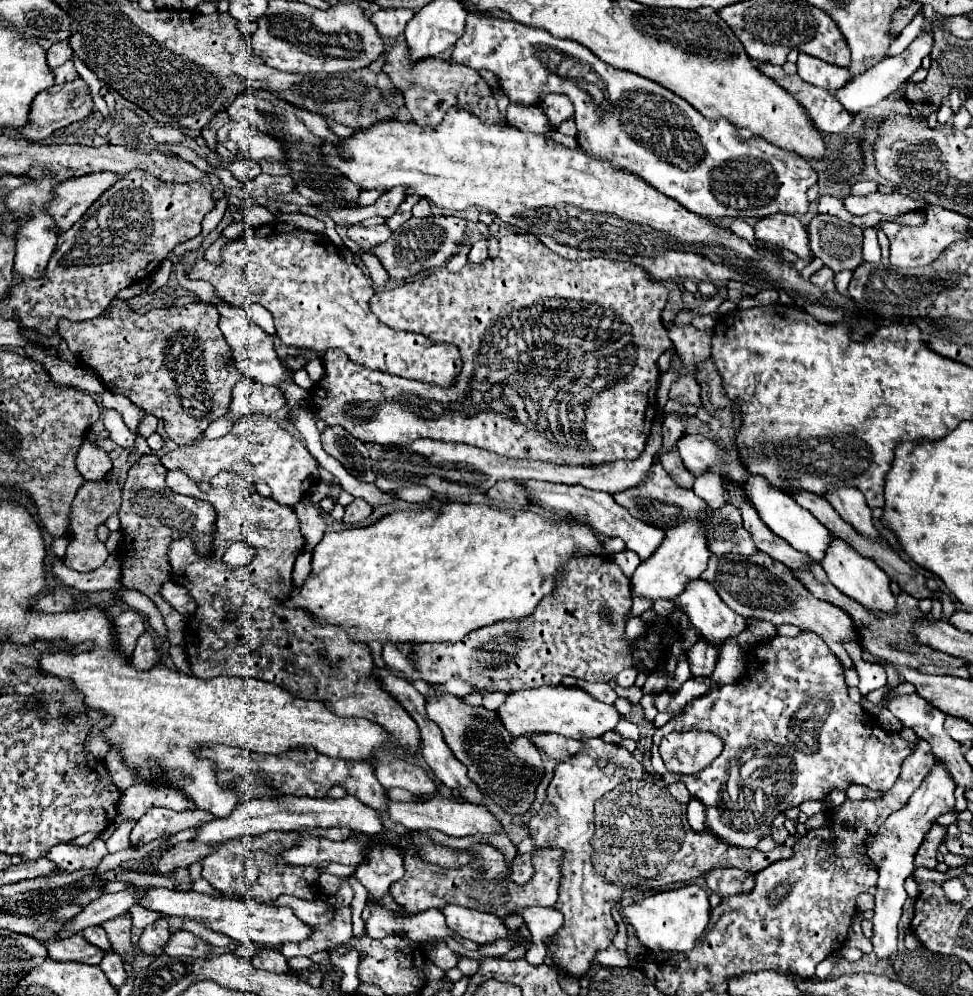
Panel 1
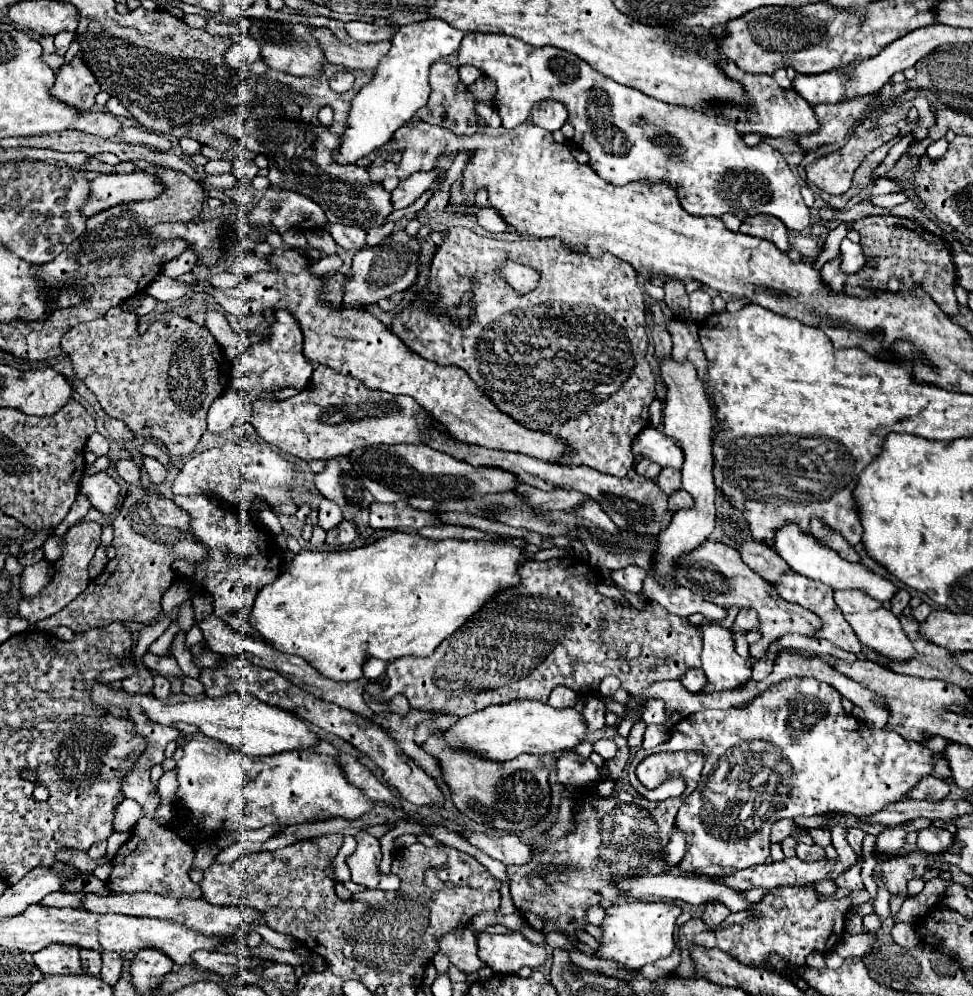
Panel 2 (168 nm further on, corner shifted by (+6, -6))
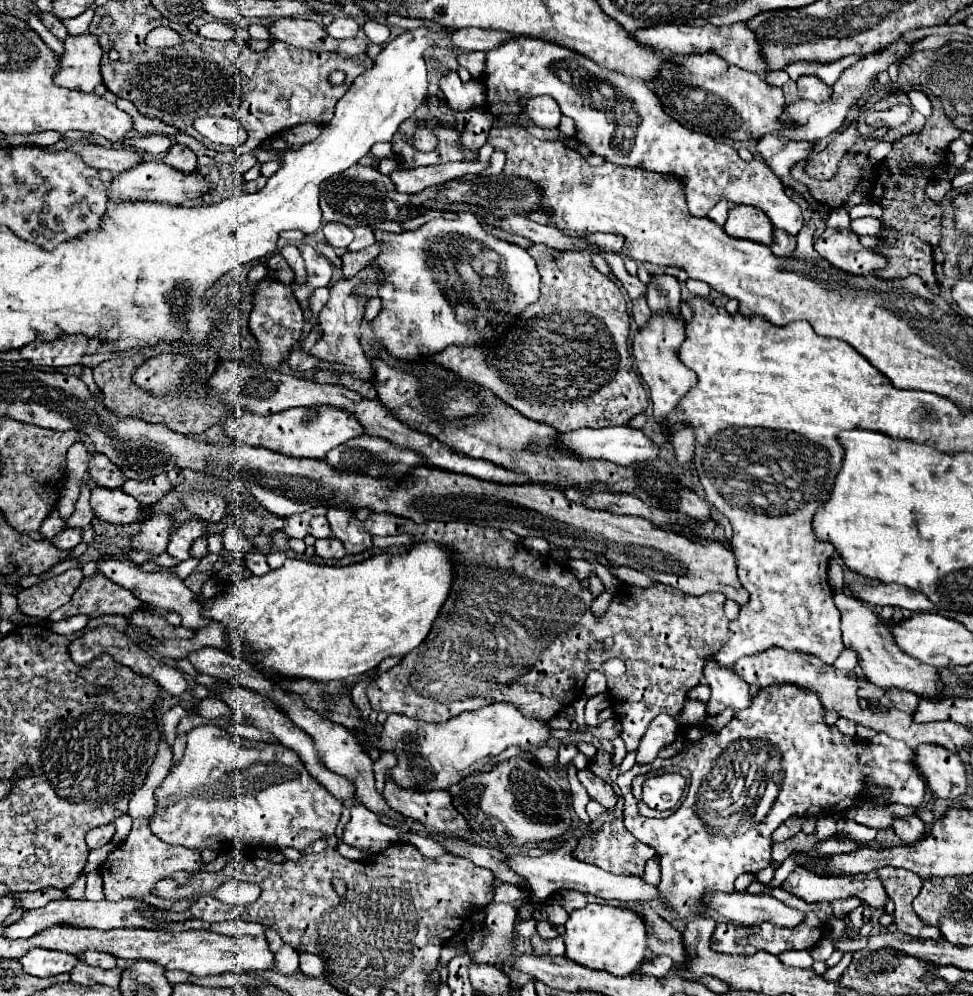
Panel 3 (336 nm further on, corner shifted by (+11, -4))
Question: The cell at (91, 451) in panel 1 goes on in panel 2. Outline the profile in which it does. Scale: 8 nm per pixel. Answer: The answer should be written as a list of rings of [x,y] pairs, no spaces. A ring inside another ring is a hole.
[[[101,471],[95,475],[85,475],[85,479],[81,481],[81,493],[87,495],[91,505],[99,513],[111,515],[117,509],[121,487],[117,485],[117,481],[113,477],[109,477],[107,473]]]

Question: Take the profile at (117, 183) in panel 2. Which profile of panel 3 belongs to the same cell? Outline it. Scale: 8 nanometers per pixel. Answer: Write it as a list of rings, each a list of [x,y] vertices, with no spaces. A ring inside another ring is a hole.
[[[138,163],[136,167],[122,171],[114,175],[114,179],[108,183],[108,201],[120,203],[120,201],[152,201],[152,203],[170,203],[170,205],[186,205],[188,201],[200,197],[202,193],[210,191],[210,183],[200,173],[178,173],[176,169],[170,169],[164,163]]]

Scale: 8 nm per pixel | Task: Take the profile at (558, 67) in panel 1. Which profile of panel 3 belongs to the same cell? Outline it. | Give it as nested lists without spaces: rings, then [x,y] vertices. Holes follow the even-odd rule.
[[[532,37],[508,39],[502,45],[486,51],[486,87],[488,87],[488,103],[494,107],[494,113],[498,115],[510,113],[510,107],[514,105],[524,109],[526,101],[536,95],[554,97],[562,113],[574,119],[576,139],[584,143],[594,155],[600,155],[604,157],[604,161],[610,161],[620,167],[642,167],[654,173],[678,175],[684,181],[688,209],[694,217],[706,217],[708,211],[720,199],[726,199],[732,205],[752,205],[752,207],[762,209],[770,217],[776,229],[784,229],[790,235],[798,235],[798,231],[804,225],[800,205],[784,193],[782,181],[774,175],[774,171],[766,165],[766,161],[762,159],[742,161],[730,145],[716,141],[714,137],[706,133],[696,133],[692,129],[686,129],[664,111],[660,97],[652,89],[648,89],[642,81],[634,81],[620,73],[608,71],[580,53],[574,53],[556,43],[546,43],[542,39],[532,39]]]

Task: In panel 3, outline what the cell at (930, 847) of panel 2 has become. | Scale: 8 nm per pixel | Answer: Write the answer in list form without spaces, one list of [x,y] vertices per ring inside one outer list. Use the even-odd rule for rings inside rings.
[[[910,815],[906,819],[898,819],[894,823],[894,831],[904,843],[914,843],[914,841],[922,841],[926,837],[926,823],[920,817]]]

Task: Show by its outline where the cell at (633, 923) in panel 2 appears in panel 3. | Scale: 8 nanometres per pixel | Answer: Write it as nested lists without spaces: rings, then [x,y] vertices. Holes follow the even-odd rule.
[[[590,903],[584,909],[572,911],[564,927],[566,957],[584,967],[604,969],[614,975],[626,975],[634,973],[638,965],[646,959],[648,953],[646,923],[642,915],[634,913],[632,909],[620,909],[608,903]]]

